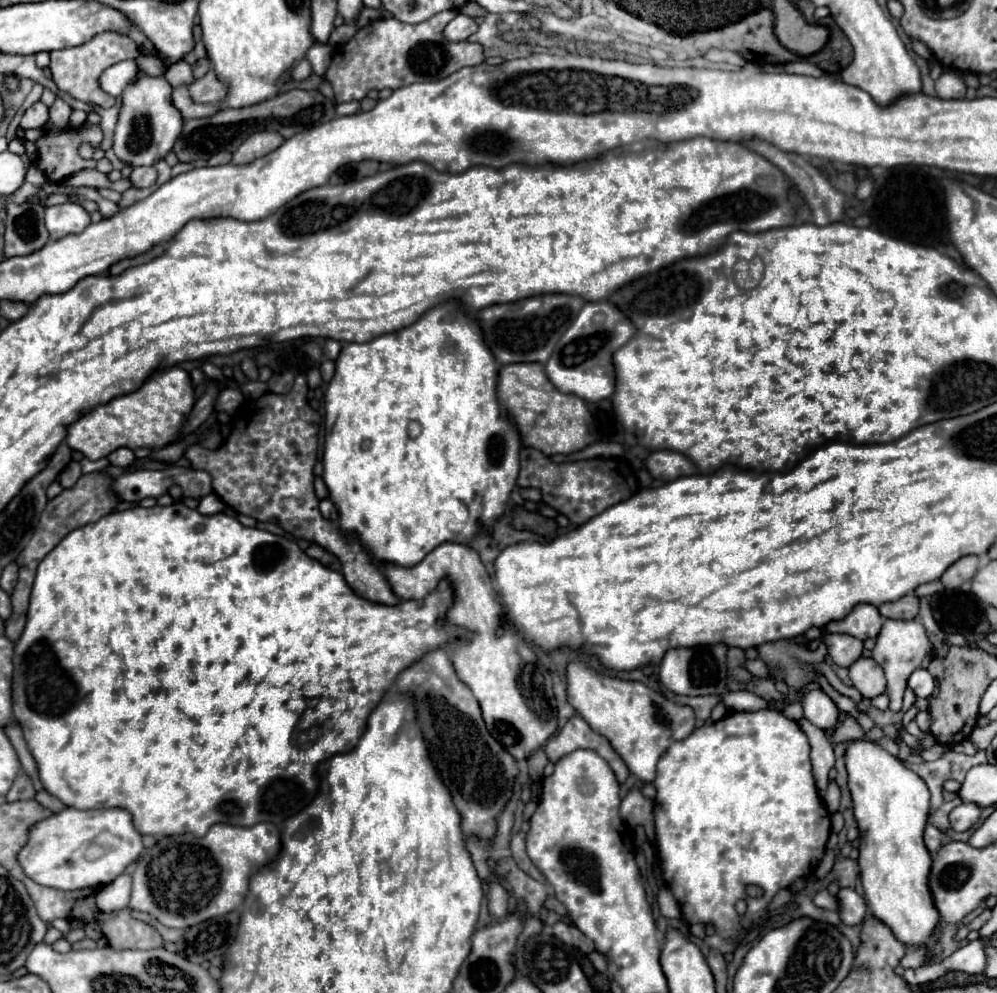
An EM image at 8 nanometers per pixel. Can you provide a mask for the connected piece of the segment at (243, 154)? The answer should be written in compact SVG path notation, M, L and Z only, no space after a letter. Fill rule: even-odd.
M259 133L259 135L251 135L251 139L247 139L235 153L233 153L233 161L235 165L243 165L243 163L251 163L255 159L261 159L263 155L269 155L271 151L275 151L275 147L279 147L283 143L281 135L275 133Z

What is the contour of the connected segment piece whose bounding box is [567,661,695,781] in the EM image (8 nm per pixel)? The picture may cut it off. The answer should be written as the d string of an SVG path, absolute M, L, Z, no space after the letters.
M583 661L567 663L567 701L595 731L609 739L629 771L641 781L653 781L655 765L667 747L695 729L695 713L689 705L679 705L641 681L601 675Z

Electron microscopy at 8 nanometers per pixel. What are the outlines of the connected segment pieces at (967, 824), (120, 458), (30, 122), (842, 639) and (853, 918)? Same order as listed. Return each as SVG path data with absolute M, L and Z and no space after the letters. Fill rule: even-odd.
M961 803L959 807L955 807L949 813L951 829L953 831L967 831L979 819L979 815L981 815L981 809L977 805L973 805L973 803Z
M117 449L117 451L113 451L109 457L109 463L111 465L115 465L115 467L129 467L133 461L135 461L135 455L133 455L133 451L131 449Z
M37 101L33 107L29 107L21 119L21 129L41 129L49 119L49 109Z
M845 633L825 635L825 643L829 649L829 657L839 667L851 667L851 663L855 663L855 659L859 659L863 653L863 641Z
M849 887L839 889L837 901L839 901L839 915L845 925L859 925L863 921L867 913L867 905L863 897L855 893L855 889L849 889Z

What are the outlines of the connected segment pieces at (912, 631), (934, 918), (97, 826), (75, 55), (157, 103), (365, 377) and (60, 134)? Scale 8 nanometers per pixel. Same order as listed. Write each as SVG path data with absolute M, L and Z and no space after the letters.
M887 619L883 623L883 629L877 635L877 645L873 649L873 659L883 667L885 677L887 677L887 693L891 697L889 709L893 709L893 711L901 709L903 693L907 689L907 679L917 667L921 667L921 661L925 659L929 647L931 647L931 641L925 633L925 627L917 619L911 619L911 621Z
M869 739L849 741L845 749L845 767L849 775L849 791L853 799L853 815L859 827L859 869L867 895L867 905L875 917L891 927L895 937L907 945L929 945L939 921L939 913L933 905L933 897L927 887L927 875L931 869L931 855L923 843L923 829L929 815L929 791L923 779L907 769L897 757Z
M65 807L37 821L25 845L17 853L17 861L25 875L39 885L61 891L107 885L123 873L143 851L141 835L133 827L131 815L125 809L75 809Z
M103 31L99 35L95 35L91 41L79 45L79 47L69 47L69 49L61 49L61 51L51 51L51 73L55 79L55 85L61 93L71 95L73 99L79 99L83 103L93 103L97 107L113 107L115 105L115 97L107 95L105 91L101 91L99 87L99 75L125 59L137 59L141 55L141 49L135 41L131 41L127 35L115 33L115 31Z
M139 71L137 81L125 89L113 143L115 155L125 165L155 165L171 151L181 131L181 113L171 103L171 91L173 87L165 81L165 77L149 77L143 71Z
M449 301L443 305L437 305L433 309L429 309L417 323L395 331L395 333L387 333L387 335L379 335L367 343L347 343L341 349L341 355L337 357L337 369L335 369L335 377L329 383L329 389L325 393L325 453L323 453L323 481L329 489L329 499L333 501L333 505L339 511L339 527L343 527L343 531L359 531L359 539L363 539L363 543L367 543L367 551L371 551L371 559L375 559L375 563L383 563L383 559L387 559L387 563L399 563L399 567L411 567L411 563L419 563L419 559L423 559L423 555L427 555L427 551L433 551L435 547L439 547L439 543L469 543L471 539L477 537L479 527L481 529L491 529L505 513L507 509L507 501L509 495L513 491L513 487L517 485L517 475L519 475L519 449L521 449L521 439L519 433L515 429L515 425L511 423L509 417L503 415L501 405L497 401L497 363L491 355L491 351L487 349L483 337L481 337L481 329L477 325L477 319L473 319L471 315L467 315L457 303Z
M83 125L79 129L65 129L65 131L49 131L43 139L39 139L37 145L37 165L43 169L47 179L59 183L71 173L87 167L95 167L95 161L85 161L79 157L77 147L81 143L91 143L93 147L99 145L103 133L97 125Z

